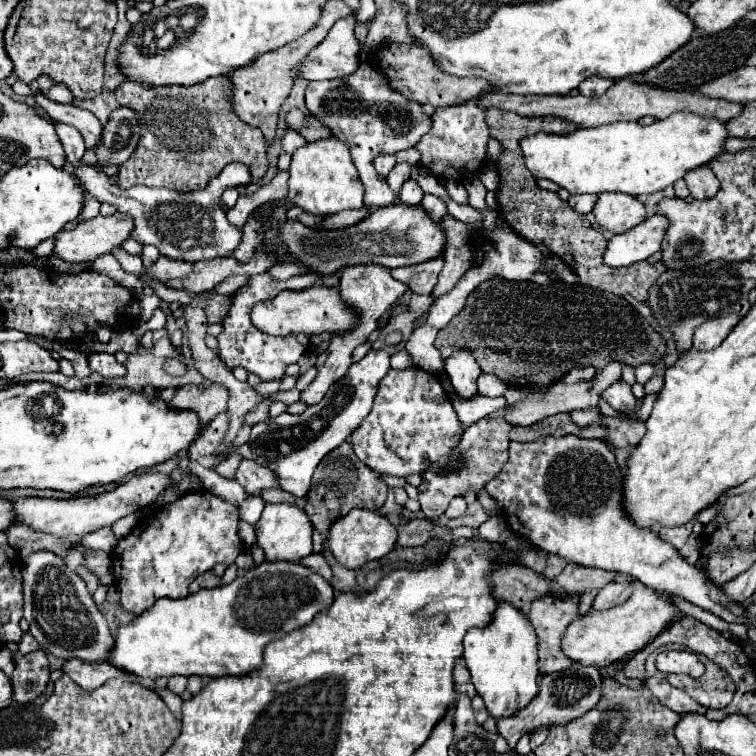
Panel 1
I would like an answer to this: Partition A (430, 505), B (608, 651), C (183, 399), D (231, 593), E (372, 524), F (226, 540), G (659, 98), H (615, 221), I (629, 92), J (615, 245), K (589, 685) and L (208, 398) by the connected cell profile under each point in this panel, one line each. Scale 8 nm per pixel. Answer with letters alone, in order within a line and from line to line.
A
B
C L
D
E
F
G I
H
J
K

